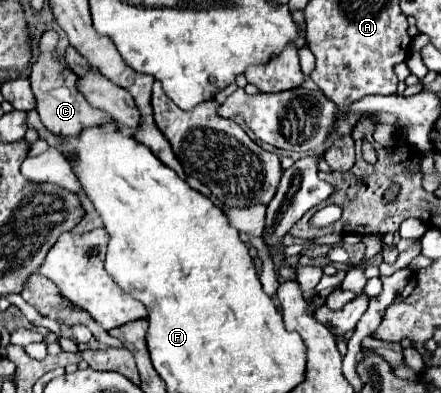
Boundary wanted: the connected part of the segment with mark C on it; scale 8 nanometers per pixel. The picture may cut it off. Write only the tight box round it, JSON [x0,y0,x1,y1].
[30,30,116,136]

